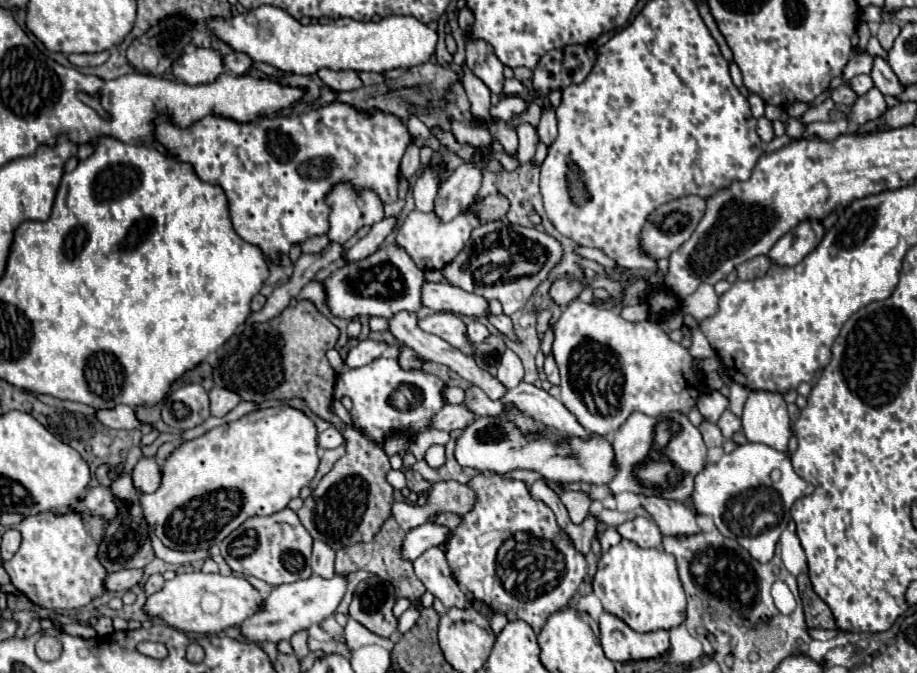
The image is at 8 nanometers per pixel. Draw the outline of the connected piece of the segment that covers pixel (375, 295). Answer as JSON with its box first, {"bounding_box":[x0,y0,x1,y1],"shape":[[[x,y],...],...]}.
{"bounding_box":[324,243,424,319],"shape":[[[390,243],[362,261],[340,267],[324,281],[324,285],[330,311],[336,317],[354,319],[360,315],[378,315],[388,319],[400,311],[420,311],[420,289],[424,281],[424,271],[416,267],[408,253],[404,253],[404,249],[400,249],[396,243]]]}

